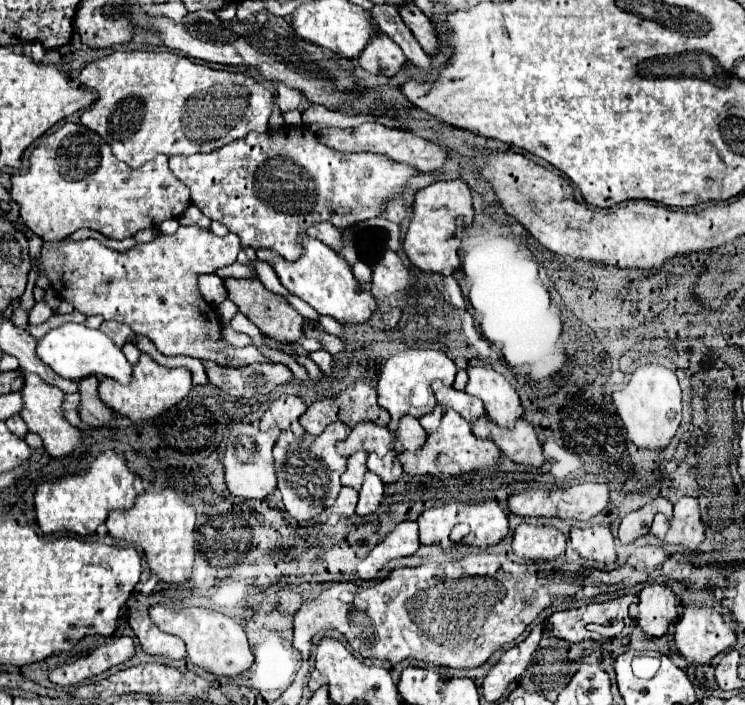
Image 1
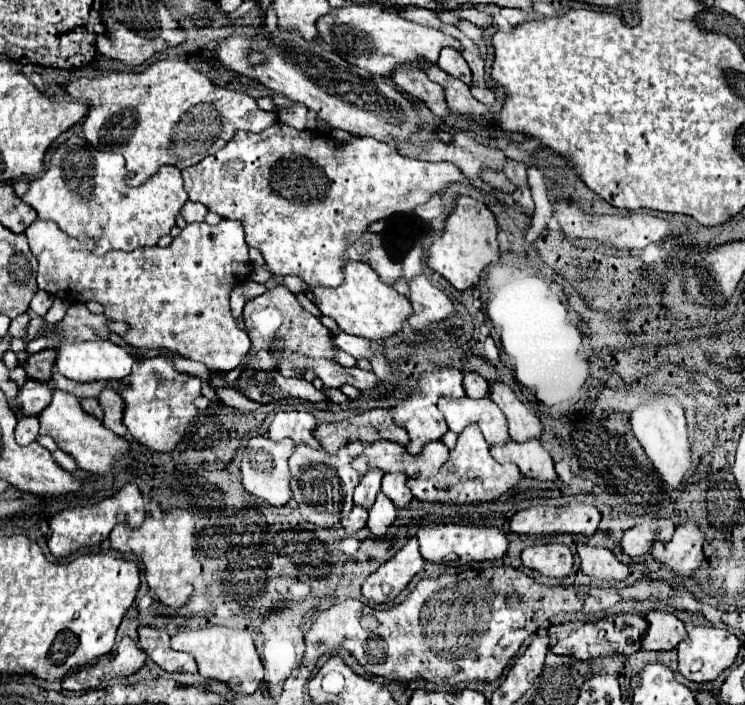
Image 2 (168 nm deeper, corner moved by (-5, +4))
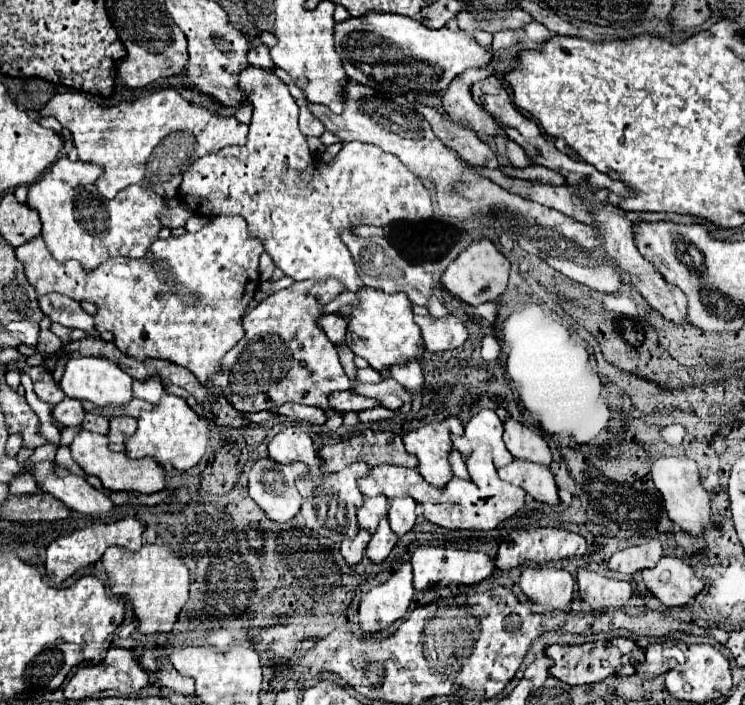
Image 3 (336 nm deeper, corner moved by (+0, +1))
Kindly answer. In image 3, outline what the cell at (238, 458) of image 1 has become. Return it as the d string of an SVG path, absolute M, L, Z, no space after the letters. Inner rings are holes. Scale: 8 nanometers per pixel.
M264 457L256 459L250 473L248 473L248 493L250 497L264 509L264 513L278 523L284 523L292 519L302 505L302 497L294 485L294 481L306 471L308 467L304 463L290 463L290 465L278 465L274 459Z

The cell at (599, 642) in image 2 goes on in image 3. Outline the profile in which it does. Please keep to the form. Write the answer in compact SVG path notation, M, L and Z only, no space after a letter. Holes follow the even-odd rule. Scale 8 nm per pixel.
M612 637L612 639L598 639L598 641L588 641L582 645L550 645L546 649L548 657L554 661L550 667L550 673L556 675L560 681L568 685L584 685L584 683L596 683L604 681L610 675L632 675L636 669L630 659L640 659L642 651L640 647L628 639L628 637Z

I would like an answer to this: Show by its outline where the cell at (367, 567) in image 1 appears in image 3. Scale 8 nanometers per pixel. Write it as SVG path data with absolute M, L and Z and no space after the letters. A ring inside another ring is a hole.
M402 563L386 583L376 585L362 595L358 607L358 621L362 631L374 633L404 617L412 595L412 565Z

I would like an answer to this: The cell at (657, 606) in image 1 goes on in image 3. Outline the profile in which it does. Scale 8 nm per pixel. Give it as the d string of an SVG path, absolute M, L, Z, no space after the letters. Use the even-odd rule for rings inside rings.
M650 643L646 649L646 661L640 663L636 667L636 671L646 677L656 677L660 673L666 673L666 671L678 667L678 661L666 657L664 649L666 649L666 643Z

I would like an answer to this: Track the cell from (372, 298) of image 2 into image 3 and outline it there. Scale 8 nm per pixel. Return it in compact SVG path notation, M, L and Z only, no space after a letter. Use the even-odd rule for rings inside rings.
M362 287L358 293L358 305L346 305L336 311L338 317L348 319L346 329L346 345L354 351L354 355L364 357L376 371L388 369L394 363L404 363L408 359L416 359L422 353L420 327L414 323L412 303L404 293L386 295L384 291L376 291L372 287Z

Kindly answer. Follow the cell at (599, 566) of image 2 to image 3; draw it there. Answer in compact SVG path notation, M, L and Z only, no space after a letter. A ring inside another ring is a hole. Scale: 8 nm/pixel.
M578 567L576 583L580 597L588 601L592 609L622 609L632 597L632 587L628 581L608 579L600 571L590 571L586 567Z

